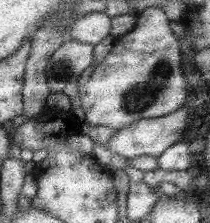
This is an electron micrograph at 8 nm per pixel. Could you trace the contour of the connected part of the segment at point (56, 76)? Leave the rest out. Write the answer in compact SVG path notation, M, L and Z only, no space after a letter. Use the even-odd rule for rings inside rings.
M63 42L45 66L45 78L51 94L61 94L69 82L77 82L79 74L93 62L93 46L83 42Z

